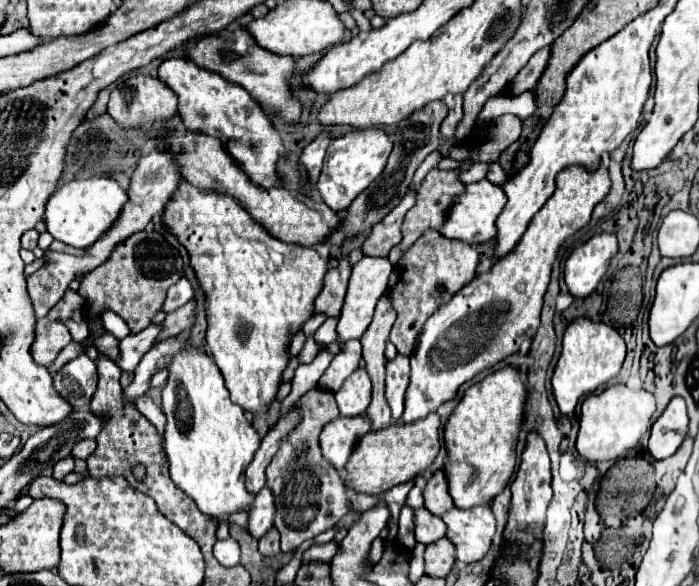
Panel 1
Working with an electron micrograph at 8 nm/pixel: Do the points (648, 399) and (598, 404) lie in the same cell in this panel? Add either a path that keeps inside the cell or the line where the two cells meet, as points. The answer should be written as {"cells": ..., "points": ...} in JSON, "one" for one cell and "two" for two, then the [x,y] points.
{"cells":"one","points":[[623,408]]}

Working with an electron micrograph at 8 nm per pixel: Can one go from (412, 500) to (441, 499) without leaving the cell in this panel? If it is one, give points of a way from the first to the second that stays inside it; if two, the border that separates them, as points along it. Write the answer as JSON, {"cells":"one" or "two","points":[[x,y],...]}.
{"cells":"two","points":[[425,507],[425,497],[423,496],[423,490],[427,485],[428,479]]}

